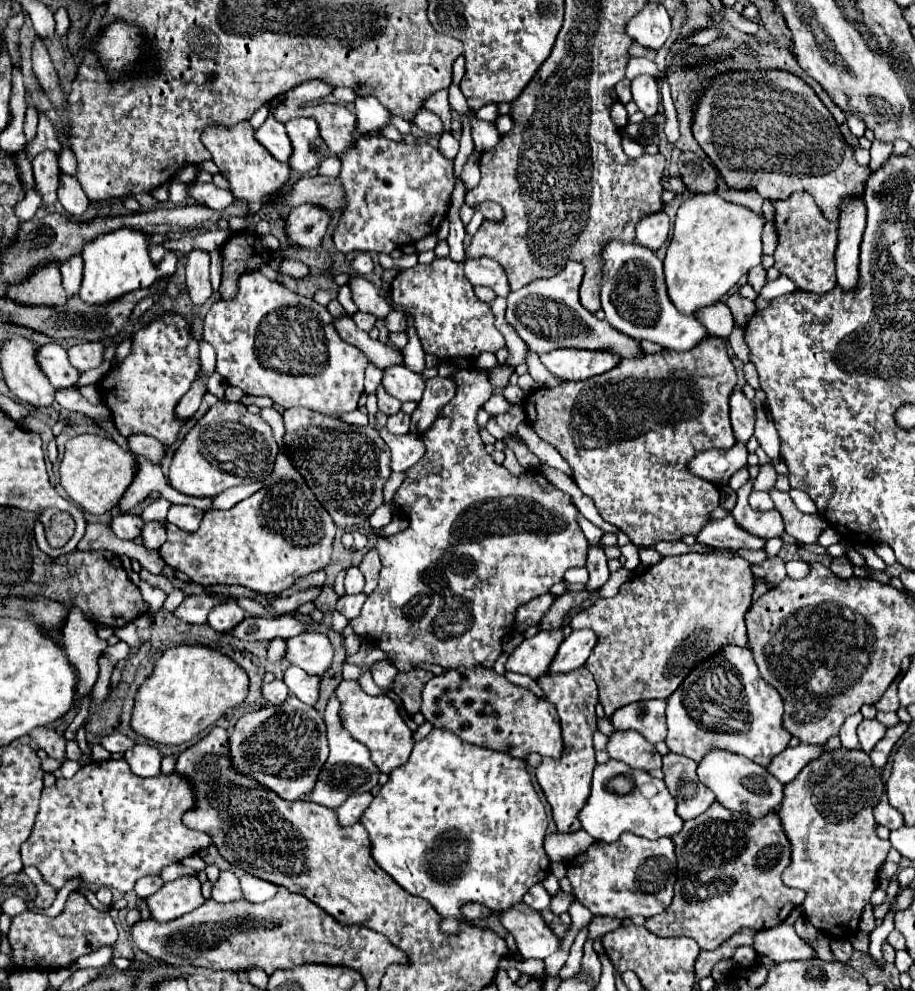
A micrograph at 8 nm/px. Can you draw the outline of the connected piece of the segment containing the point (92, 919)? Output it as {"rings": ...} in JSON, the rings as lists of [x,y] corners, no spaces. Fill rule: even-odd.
{"rings":[[[70,894],[66,900],[64,910],[56,916],[44,916],[40,912],[24,912],[16,918],[12,918],[12,928],[8,934],[12,952],[10,960],[16,970],[22,968],[26,970],[58,970],[58,968],[68,968],[76,958],[90,954],[102,946],[114,944],[118,938],[114,920],[110,914],[98,912],[82,894]]]}

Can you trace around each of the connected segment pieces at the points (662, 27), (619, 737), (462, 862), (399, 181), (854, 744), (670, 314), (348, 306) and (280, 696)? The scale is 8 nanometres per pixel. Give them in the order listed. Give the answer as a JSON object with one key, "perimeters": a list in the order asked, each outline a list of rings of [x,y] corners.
{"perimeters":[[[[646,4],[646,8],[630,20],[628,32],[638,44],[658,50],[670,36],[670,16],[662,4]]],[[[634,730],[614,732],[608,740],[606,752],[610,754],[610,758],[626,762],[630,768],[636,768],[636,770],[652,772],[662,768],[662,756],[642,734]]],[[[432,730],[422,742],[414,744],[414,750],[410,754],[410,760],[396,768],[390,774],[390,780],[382,786],[382,790],[374,796],[372,804],[368,806],[368,810],[362,816],[362,824],[370,834],[370,842],[372,842],[372,858],[376,860],[376,864],[388,872],[406,892],[414,894],[414,896],[422,896],[426,898],[436,910],[438,914],[444,916],[442,922],[442,932],[458,932],[458,922],[462,920],[462,912],[460,906],[466,902],[480,902],[488,908],[492,908],[494,912],[506,910],[518,902],[522,902],[522,896],[528,892],[530,886],[542,882],[548,874],[550,874],[550,860],[544,852],[544,836],[546,836],[546,812],[544,812],[544,804],[540,802],[532,782],[530,782],[530,774],[526,770],[526,762],[520,758],[514,758],[510,754],[504,752],[496,752],[490,748],[482,748],[482,746],[474,746],[474,744],[466,744],[464,740],[460,740],[454,732],[450,730]]],[[[382,136],[360,138],[346,152],[340,154],[342,170],[340,184],[344,190],[346,206],[342,208],[342,216],[334,230],[334,244],[340,252],[386,252],[390,254],[394,248],[402,248],[406,244],[414,244],[424,234],[436,232],[446,218],[446,210],[450,206],[450,194],[454,190],[454,168],[448,158],[440,154],[438,148],[416,142],[414,146],[406,142],[392,142]]],[[[860,712],[846,718],[839,734],[842,748],[846,748],[846,750],[861,749],[860,745],[858,745],[859,741],[856,730],[863,719],[864,717]]],[[[612,240],[602,248],[602,274],[602,310],[606,312],[608,324],[620,332],[634,336],[636,340],[652,340],[662,348],[676,352],[692,350],[710,336],[700,320],[678,316],[678,312],[674,312],[674,304],[670,304],[666,294],[662,260],[654,250],[636,242],[626,244]]],[[[342,286],[342,288],[340,288],[340,292],[338,292],[338,302],[340,302],[340,304],[342,304],[342,308],[346,310],[346,314],[354,316],[354,312],[358,312],[356,304],[352,302],[352,296],[350,296],[350,288],[348,288],[348,286]]],[[[274,680],[272,684],[262,686],[262,694],[270,704],[280,706],[288,698],[288,688],[286,688],[286,684],[282,680]]]]}

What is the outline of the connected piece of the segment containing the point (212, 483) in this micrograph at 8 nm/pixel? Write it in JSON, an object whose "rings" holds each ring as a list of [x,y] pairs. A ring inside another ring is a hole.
{"rings":[[[216,402],[190,428],[174,452],[168,480],[186,496],[214,498],[232,486],[264,482],[272,474],[276,456],[278,444],[272,430],[258,414],[250,414],[238,402]]]}

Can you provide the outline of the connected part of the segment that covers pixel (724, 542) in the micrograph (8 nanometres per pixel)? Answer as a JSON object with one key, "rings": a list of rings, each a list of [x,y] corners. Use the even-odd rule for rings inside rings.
{"rings":[[[732,516],[722,520],[712,520],[710,524],[706,524],[706,528],[698,534],[698,542],[708,544],[712,548],[732,548],[732,550],[740,548],[762,550],[766,544],[764,540],[758,540],[748,532],[742,532]]]}

